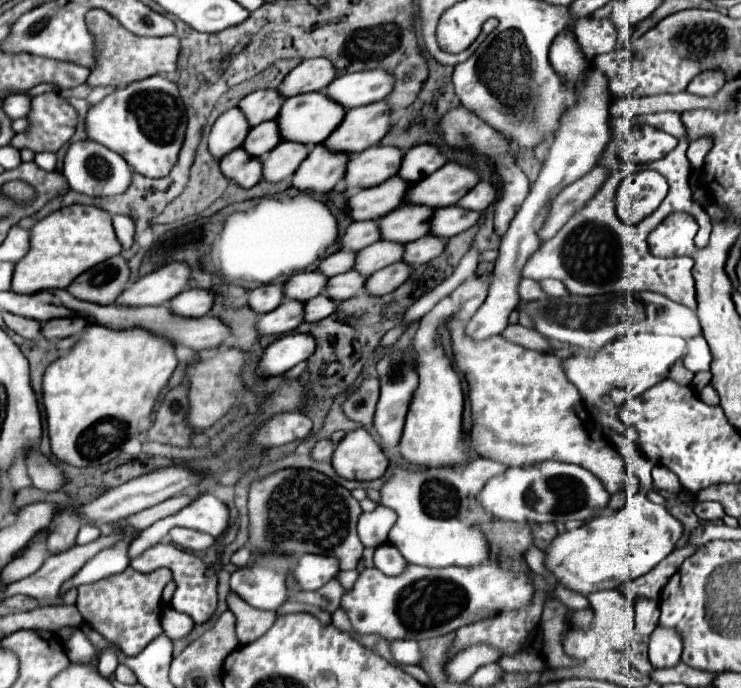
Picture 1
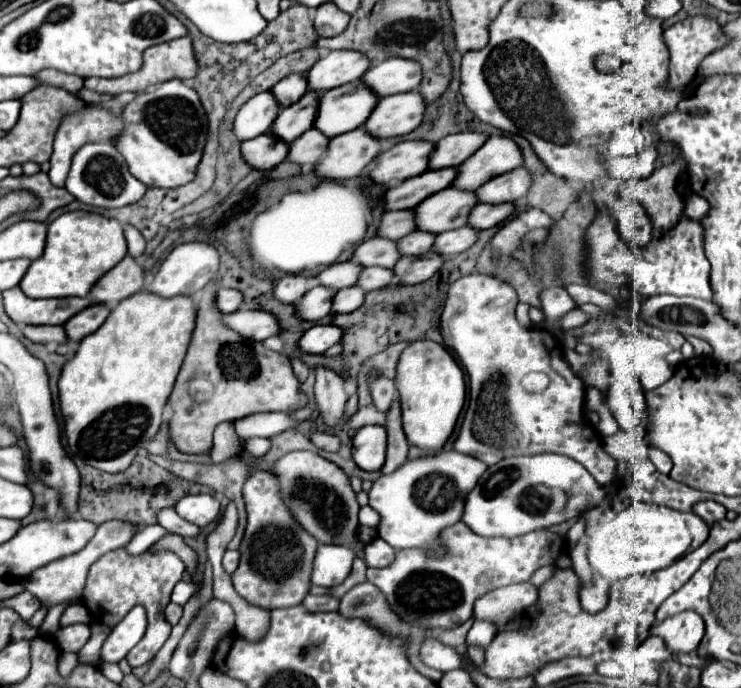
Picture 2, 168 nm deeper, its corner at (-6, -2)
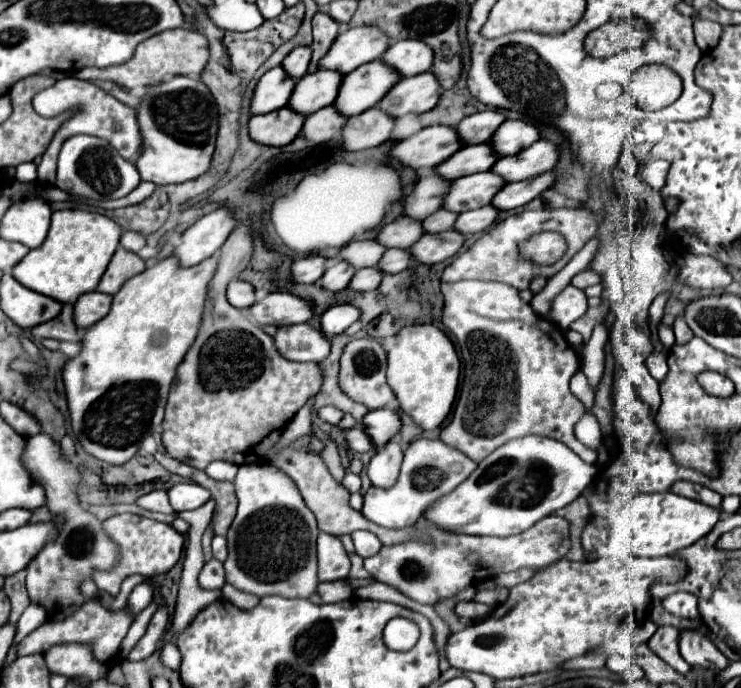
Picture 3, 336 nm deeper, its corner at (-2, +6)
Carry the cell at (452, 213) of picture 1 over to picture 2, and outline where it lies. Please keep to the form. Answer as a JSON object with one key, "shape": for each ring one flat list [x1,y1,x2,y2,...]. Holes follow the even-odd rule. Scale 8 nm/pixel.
{"shape":[[478,204,476,210,470,212,470,226,484,230,484,228,492,228,500,222,504,222,508,216,514,214,516,204]]}

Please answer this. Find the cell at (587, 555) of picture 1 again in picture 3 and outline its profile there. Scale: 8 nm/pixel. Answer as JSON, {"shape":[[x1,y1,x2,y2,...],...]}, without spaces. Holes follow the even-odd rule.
{"shape":[[674,492,666,494,636,494,632,500,606,516,608,522,608,552,620,558,624,556,640,556,640,558,660,558,676,554,678,550,694,544,702,536,706,536,720,518,720,510,710,508,706,504,688,500]]}

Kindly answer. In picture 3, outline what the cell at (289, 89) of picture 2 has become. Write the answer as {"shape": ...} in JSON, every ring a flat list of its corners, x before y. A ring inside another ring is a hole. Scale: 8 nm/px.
{"shape":[[308,46,292,50,292,52,284,58,284,62,282,62,284,72,288,72,288,76,294,76,296,80,302,78,302,76,306,76,308,66,310,66,310,56,312,56,312,50,310,50]]}

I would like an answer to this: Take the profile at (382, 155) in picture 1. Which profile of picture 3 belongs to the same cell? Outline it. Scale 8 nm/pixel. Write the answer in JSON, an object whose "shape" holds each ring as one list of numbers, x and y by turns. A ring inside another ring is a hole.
{"shape":[[430,126,394,144,392,150,388,152,388,158,398,160,402,166,420,170,438,166,440,162,450,158,456,150,460,150,460,142,458,134,452,128]]}

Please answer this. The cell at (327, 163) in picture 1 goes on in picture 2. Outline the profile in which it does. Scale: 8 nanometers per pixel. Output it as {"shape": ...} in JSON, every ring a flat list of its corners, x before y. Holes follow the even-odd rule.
{"shape":[[366,128,334,136,328,154,318,162,316,174,332,180,348,180,362,174,364,166,382,152,382,140,374,138]]}

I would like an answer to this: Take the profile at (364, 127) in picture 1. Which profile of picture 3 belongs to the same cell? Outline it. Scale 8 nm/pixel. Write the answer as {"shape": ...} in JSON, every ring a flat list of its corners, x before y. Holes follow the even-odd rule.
{"shape":[[424,72,412,78,402,78,390,92,378,102,382,112,392,118,402,118,406,114,424,114,432,110,440,98,440,86,432,72]]}

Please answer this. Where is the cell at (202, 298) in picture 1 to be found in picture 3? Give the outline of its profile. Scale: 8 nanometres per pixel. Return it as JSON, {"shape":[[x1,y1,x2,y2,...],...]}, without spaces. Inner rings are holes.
{"shape":[[234,280,228,284,228,292,226,298,232,306,236,308,248,308,254,304,254,288,248,282,242,280]]}

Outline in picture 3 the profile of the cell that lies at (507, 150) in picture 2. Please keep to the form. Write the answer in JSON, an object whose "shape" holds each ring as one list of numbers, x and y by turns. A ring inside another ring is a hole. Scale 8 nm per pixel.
{"shape":[[506,120,496,130,496,136,490,140,490,144,496,144,496,152,500,152,500,156,504,158,522,152,538,138,540,138,540,130,536,126,526,124,522,120]]}

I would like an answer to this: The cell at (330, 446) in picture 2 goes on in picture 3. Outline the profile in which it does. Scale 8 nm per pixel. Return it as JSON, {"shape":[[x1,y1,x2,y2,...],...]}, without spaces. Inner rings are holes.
{"shape":[[354,428,354,430,346,430,346,442,348,442,348,448,352,448,354,452,368,452,368,450,374,450,372,442,366,438,366,434,360,430,360,428]]}

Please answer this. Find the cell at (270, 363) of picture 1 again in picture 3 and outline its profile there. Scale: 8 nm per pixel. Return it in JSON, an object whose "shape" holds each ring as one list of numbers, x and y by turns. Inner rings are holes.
{"shape":[[350,304,332,306,332,308,328,308,320,316,320,328,322,328,322,332,326,336,336,336,336,334,342,334,358,318,360,318,360,310,354,308,354,306,350,306]]}

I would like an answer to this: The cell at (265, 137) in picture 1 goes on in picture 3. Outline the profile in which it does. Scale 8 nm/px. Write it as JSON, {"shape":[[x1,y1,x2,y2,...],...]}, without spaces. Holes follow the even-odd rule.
{"shape":[[316,70,314,74,306,74,296,84,288,106,302,116,318,112,336,100,340,82,342,74,330,70]]}

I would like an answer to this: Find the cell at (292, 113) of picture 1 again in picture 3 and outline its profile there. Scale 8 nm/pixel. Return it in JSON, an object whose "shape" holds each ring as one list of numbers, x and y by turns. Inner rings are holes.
{"shape":[[380,60,364,64,344,76,334,100,334,108,344,118,352,118,376,106,398,80,400,78,396,76,396,72,392,68,384,68]]}

